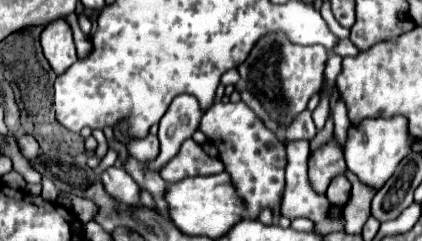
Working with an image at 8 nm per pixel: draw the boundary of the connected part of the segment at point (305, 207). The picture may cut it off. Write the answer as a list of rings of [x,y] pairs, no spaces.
[[[294,140],[286,144],[288,166],[286,166],[286,190],[280,214],[294,220],[307,217],[314,224],[327,216],[330,219],[342,216],[343,207],[331,204],[325,195],[318,195],[308,180],[308,156],[310,148],[306,140]]]

